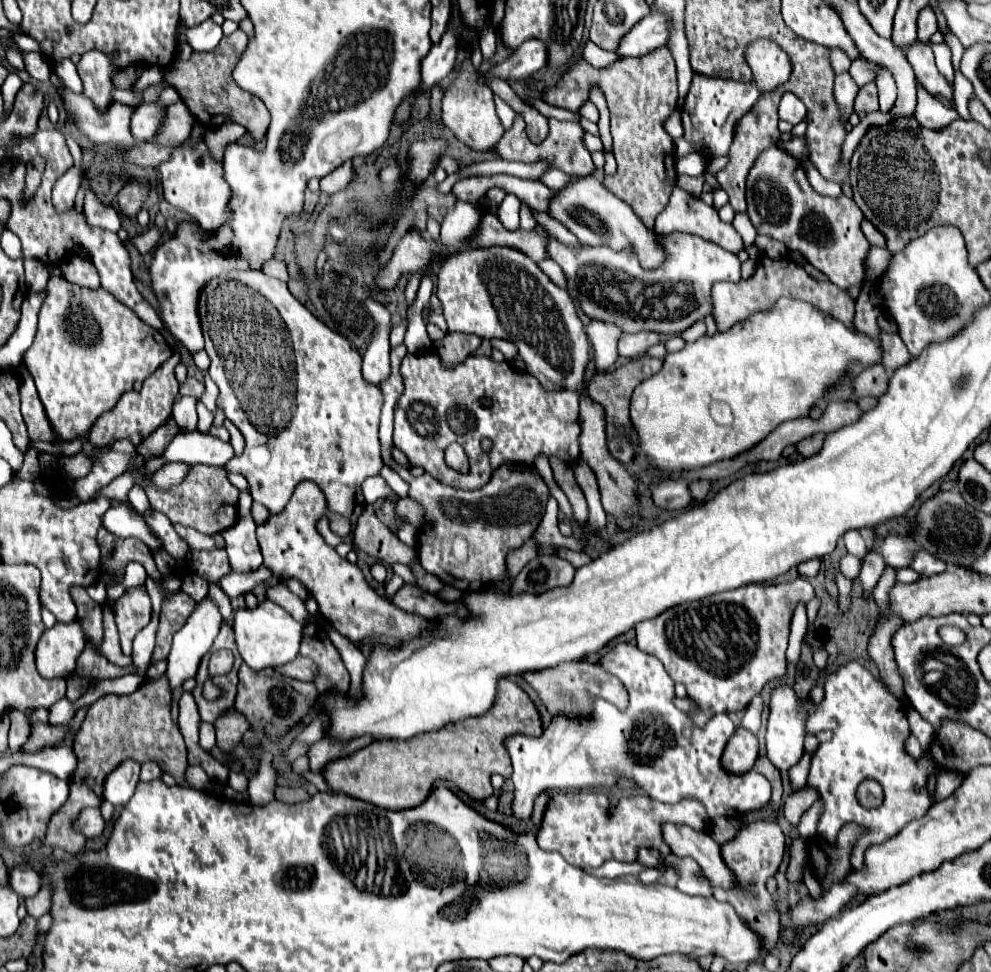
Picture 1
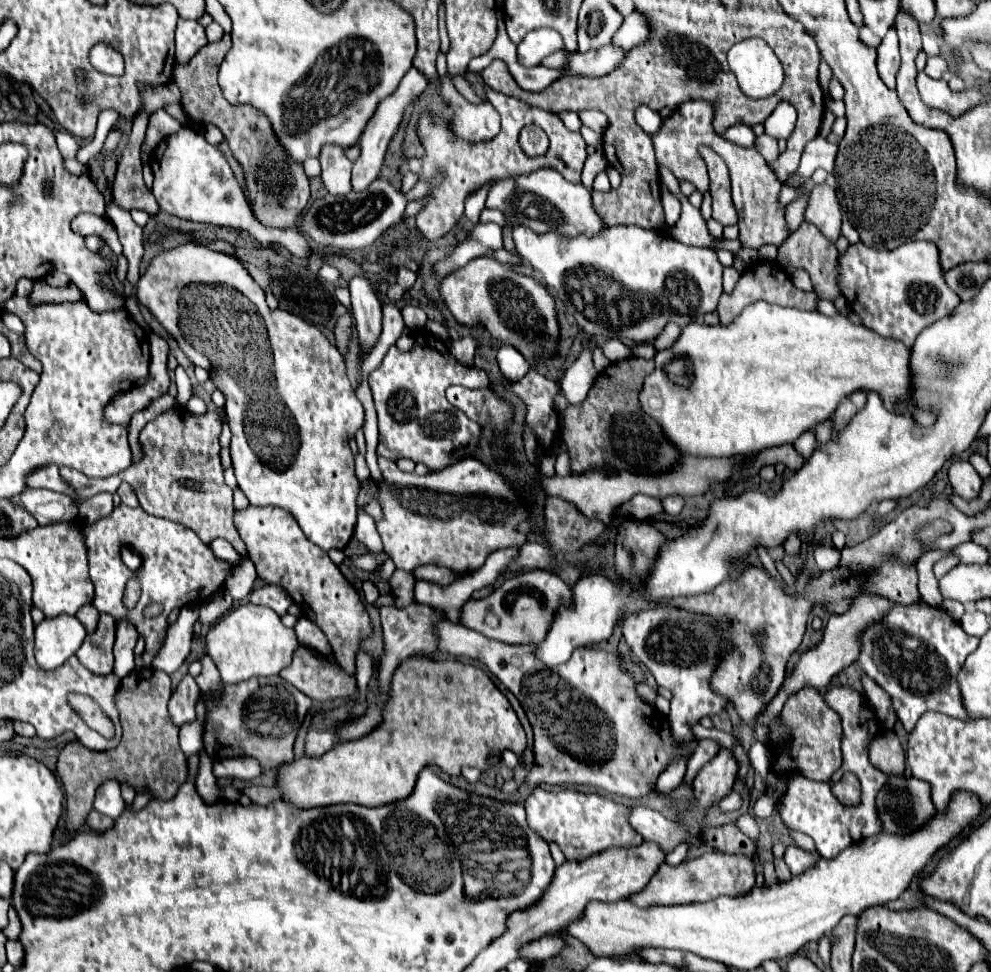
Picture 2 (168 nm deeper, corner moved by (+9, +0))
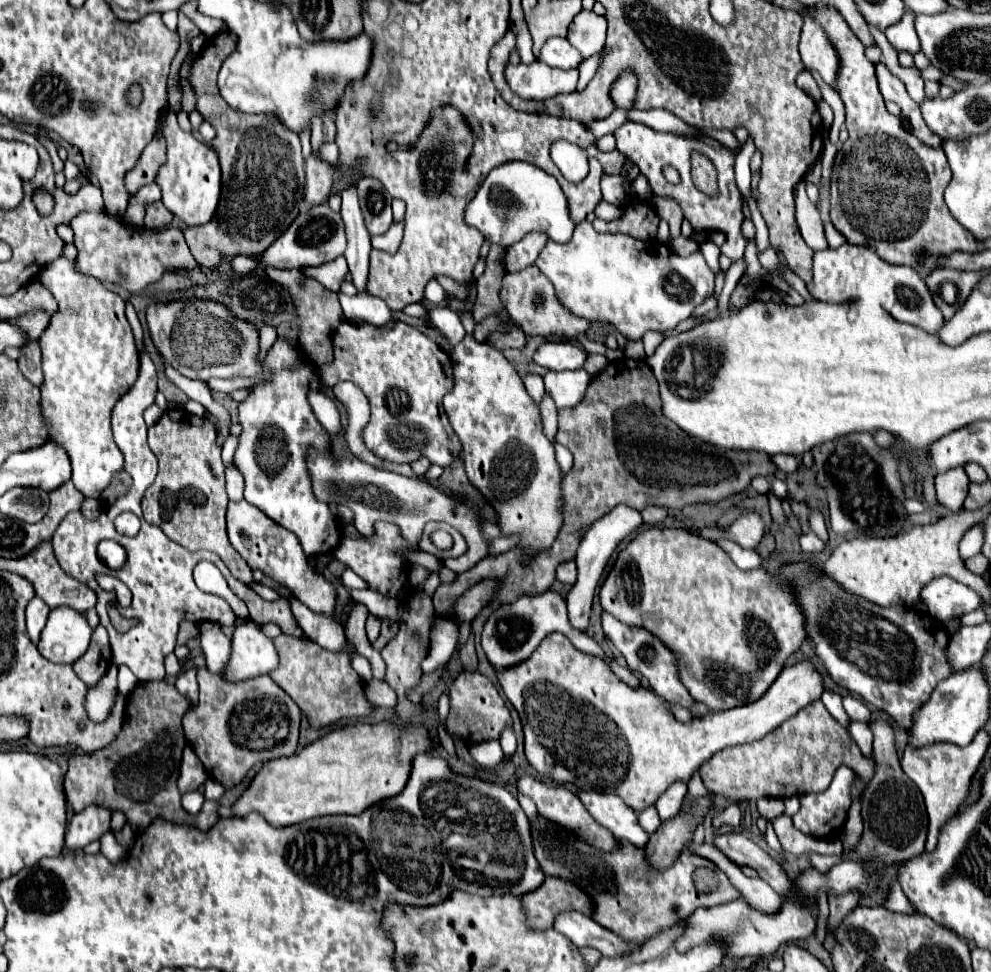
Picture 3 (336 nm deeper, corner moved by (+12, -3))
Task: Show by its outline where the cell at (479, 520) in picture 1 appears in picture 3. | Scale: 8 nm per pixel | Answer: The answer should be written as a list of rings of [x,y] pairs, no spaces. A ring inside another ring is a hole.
[[[314,447],[306,451],[306,463],[308,463],[308,475],[312,481],[314,497],[328,505],[332,503],[348,505],[354,511],[354,525],[360,533],[372,533],[372,525],[376,521],[388,521],[402,529],[404,539],[408,539],[410,543],[416,543],[428,521],[442,521],[442,523],[452,525],[454,529],[460,529],[468,541],[466,555],[444,561],[448,569],[456,573],[464,573],[472,569],[480,559],[486,557],[488,543],[482,537],[478,511],[468,503],[454,501],[440,487],[430,485],[422,479],[410,479],[386,469],[372,467],[356,457],[334,457],[332,453],[316,451]]]

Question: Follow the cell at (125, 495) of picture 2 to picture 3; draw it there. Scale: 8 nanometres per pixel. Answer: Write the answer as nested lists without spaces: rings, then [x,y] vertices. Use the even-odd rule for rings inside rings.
[[[56,259],[42,269],[42,283],[52,289],[58,299],[60,313],[52,317],[50,325],[40,337],[42,349],[42,367],[44,367],[44,385],[42,389],[42,413],[46,425],[50,427],[50,439],[62,445],[72,461],[72,483],[84,497],[98,499],[100,493],[112,483],[114,473],[122,471],[124,457],[116,447],[110,431],[110,413],[116,401],[128,393],[136,383],[140,361],[136,355],[136,345],[132,337],[130,323],[124,315],[124,301],[120,295],[108,291],[104,285],[96,285],[90,277],[80,277],[76,273],[74,259]]]

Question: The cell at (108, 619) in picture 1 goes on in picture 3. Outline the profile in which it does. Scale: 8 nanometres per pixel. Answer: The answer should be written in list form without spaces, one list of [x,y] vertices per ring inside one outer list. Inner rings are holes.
[[[101,624],[93,630],[90,647],[88,647],[88,651],[84,653],[84,657],[80,657],[80,661],[76,661],[76,663],[72,665],[74,673],[76,673],[84,683],[94,683],[94,681],[98,681],[110,665],[108,659],[102,656],[100,645],[98,645],[99,639],[109,639],[106,629]]]

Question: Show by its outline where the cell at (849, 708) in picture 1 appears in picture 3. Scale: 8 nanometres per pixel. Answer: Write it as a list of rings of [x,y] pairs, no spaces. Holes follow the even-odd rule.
[[[840,767],[834,773],[830,787],[822,793],[800,795],[800,811],[792,817],[794,827],[810,837],[830,839],[844,827],[850,809],[850,785],[854,773],[848,767]]]

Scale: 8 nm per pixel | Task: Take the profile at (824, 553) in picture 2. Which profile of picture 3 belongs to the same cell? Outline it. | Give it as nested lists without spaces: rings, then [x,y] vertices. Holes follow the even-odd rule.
[[[810,531],[810,533],[804,533],[804,535],[800,537],[800,545],[802,545],[802,551],[804,551],[804,553],[814,553],[814,551],[824,549],[824,541],[818,539],[812,531]]]

